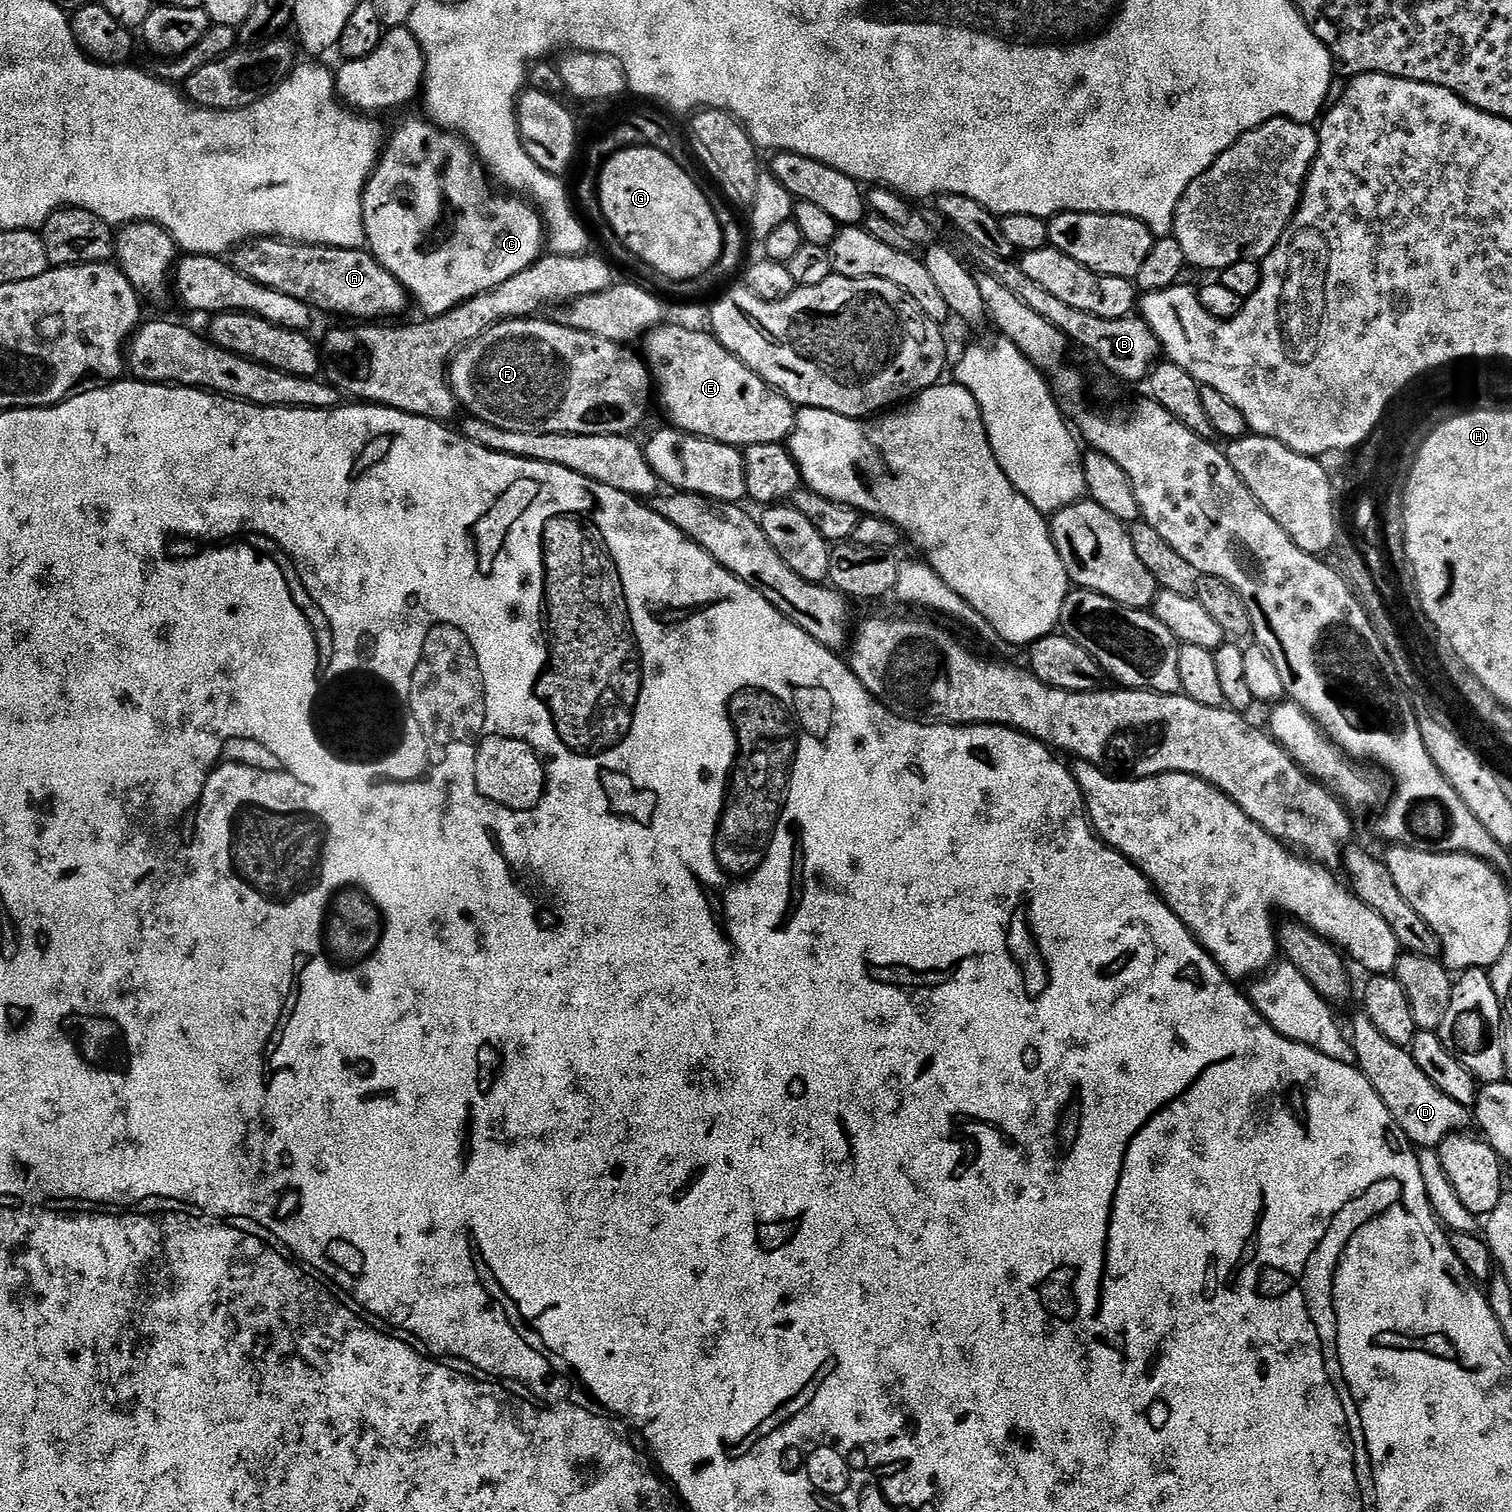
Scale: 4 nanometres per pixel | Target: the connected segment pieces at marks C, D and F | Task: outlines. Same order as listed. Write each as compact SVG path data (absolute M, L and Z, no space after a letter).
M424 118L406 121L389 140L387 137L376 165L372 169L372 175L364 185L360 209L364 215L364 238L367 247L376 261L386 270L390 270L390 274L394 274L394 278L408 291L409 297L415 303L416 300L420 303L420 308L424 311L423 315L428 318L446 314L455 304L461 304L464 300L489 292L491 288L497 288L502 282L514 278L514 274L529 268L534 261L540 259L546 244L546 225L535 207L519 195L509 194L507 191L493 187L480 161L477 160L475 152L459 136L443 128L437 128L435 124Z
M1357 1014L1353 1018L1350 1039L1356 1055L1356 1067L1363 1072L1364 1077L1374 1086L1378 1098L1382 1098L1382 1102L1386 1102L1386 1110L1390 1110L1390 1114L1396 1125L1402 1130L1402 1134L1406 1134L1408 1141L1417 1149L1439 1149L1445 1136L1469 1127L1469 1109L1463 1108L1458 1102L1454 1102L1454 1098L1446 1098L1446 1094L1442 1094L1442 1090L1438 1090L1438 1086L1434 1086L1434 1082L1430 1082L1430 1078L1426 1078L1426 1074L1422 1074L1422 1069L1418 1067L1418 1062L1414 1062L1411 1051L1402 1046L1394 1046L1394 1042L1390 1042L1390 1038L1382 1038L1382 1034L1378 1034L1374 1022L1370 1022L1368 1016Z
M513 318L499 320L491 324L480 336L473 337L451 357L446 369L448 383L456 396L457 405L468 411L469 417L490 422L490 426L498 426L502 430L522 430L523 432L565 432L566 434L594 434L595 436L622 436L635 433L635 428L648 416L648 403L654 400L654 381L647 364L639 355L627 352L623 343L610 338L598 338L598 334L586 334L582 330L567 328L557 324L555 319Z

